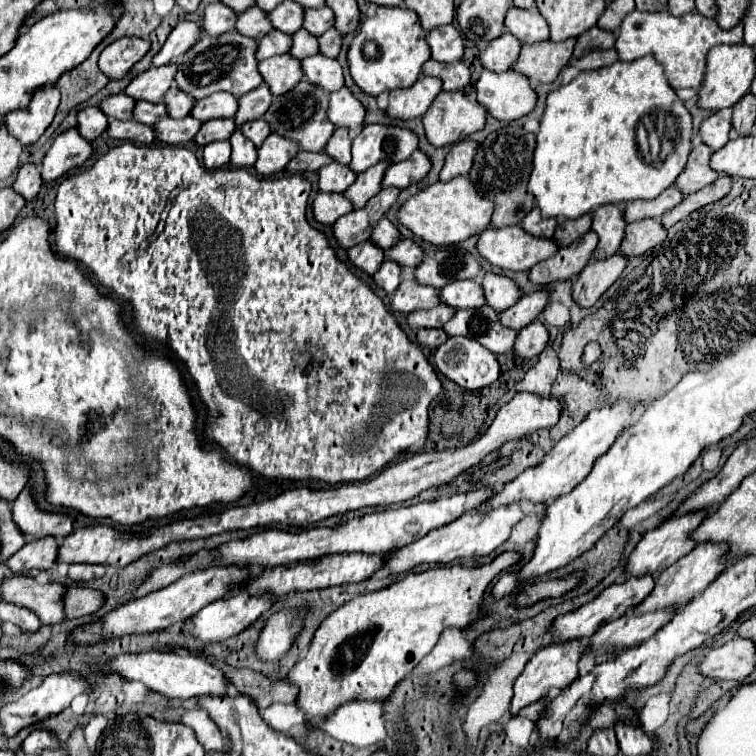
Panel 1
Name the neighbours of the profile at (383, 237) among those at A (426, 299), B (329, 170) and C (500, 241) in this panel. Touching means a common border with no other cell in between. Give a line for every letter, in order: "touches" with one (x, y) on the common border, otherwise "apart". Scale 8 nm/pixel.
A: apart
B: apart
C: apart

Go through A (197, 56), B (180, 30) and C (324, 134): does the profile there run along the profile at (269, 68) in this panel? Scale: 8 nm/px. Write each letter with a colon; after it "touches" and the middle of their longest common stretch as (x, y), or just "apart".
A: touches (260, 72)
B: apart
C: touches (288, 90)

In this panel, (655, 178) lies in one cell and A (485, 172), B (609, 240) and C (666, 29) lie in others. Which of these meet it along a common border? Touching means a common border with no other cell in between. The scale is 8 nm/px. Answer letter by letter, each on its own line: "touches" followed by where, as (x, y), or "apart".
A: touches (531, 171)
B: touches (606, 204)
C: touches (663, 68)

